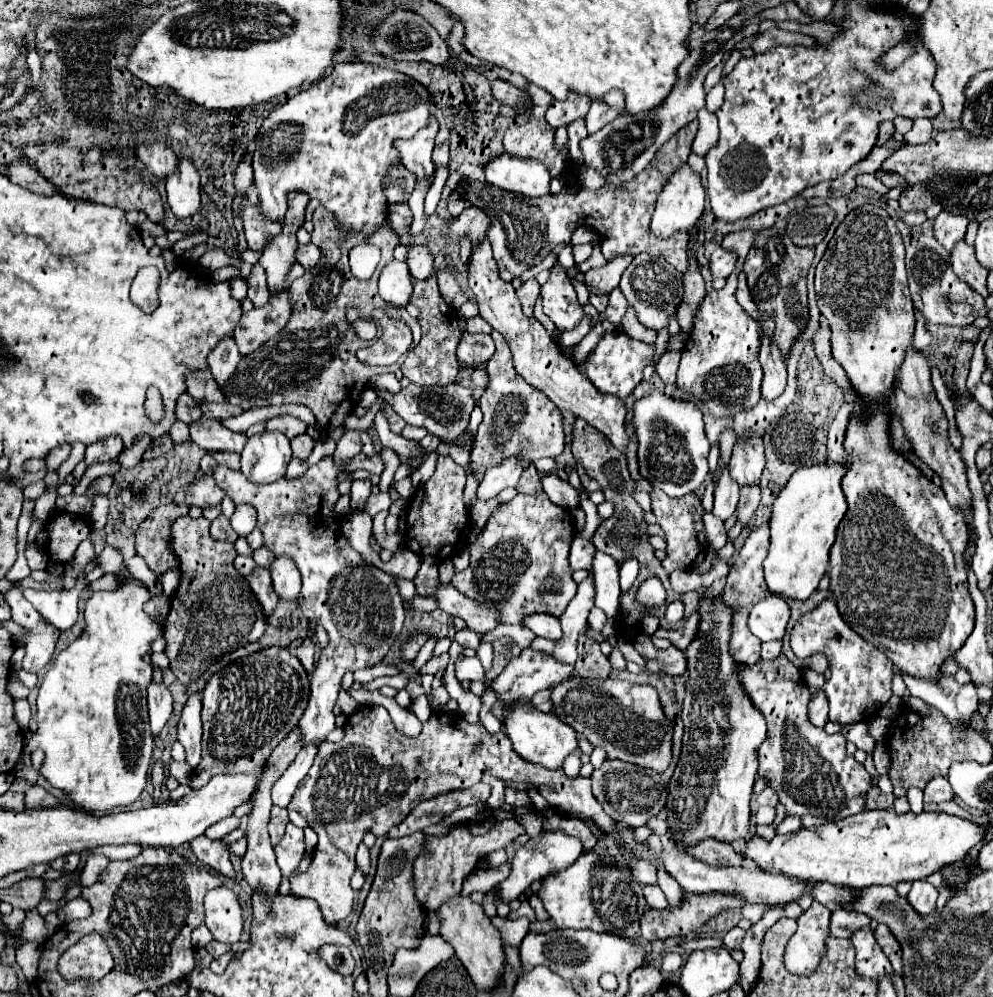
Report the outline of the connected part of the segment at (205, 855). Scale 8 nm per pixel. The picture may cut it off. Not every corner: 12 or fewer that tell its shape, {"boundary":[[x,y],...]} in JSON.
{"boundary":[[201,835],[189,845],[199,861],[235,879],[223,841]]}

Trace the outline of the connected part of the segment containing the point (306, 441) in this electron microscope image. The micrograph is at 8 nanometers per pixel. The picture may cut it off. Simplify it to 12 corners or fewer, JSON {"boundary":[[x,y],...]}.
{"boundary":[[306,433],[290,440],[292,456],[302,461],[315,441]]}

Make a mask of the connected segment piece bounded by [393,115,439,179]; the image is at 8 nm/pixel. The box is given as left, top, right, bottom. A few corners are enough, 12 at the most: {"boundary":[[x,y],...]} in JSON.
{"boundary":[[431,115],[429,125],[411,139],[397,139],[403,167],[417,179],[435,171],[431,161],[439,121]]}

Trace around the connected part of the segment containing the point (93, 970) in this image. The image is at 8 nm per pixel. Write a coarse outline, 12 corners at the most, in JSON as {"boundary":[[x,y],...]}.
{"boundary":[[99,933],[81,937],[59,959],[65,979],[97,981],[113,957]]}

